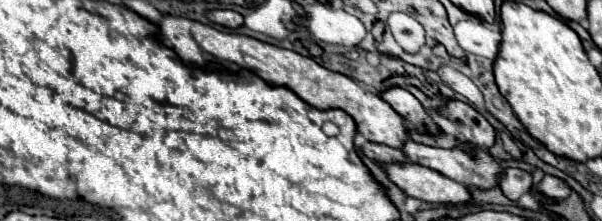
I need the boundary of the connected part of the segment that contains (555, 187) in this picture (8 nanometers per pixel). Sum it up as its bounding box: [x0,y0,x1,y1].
[539,175,571,199]

